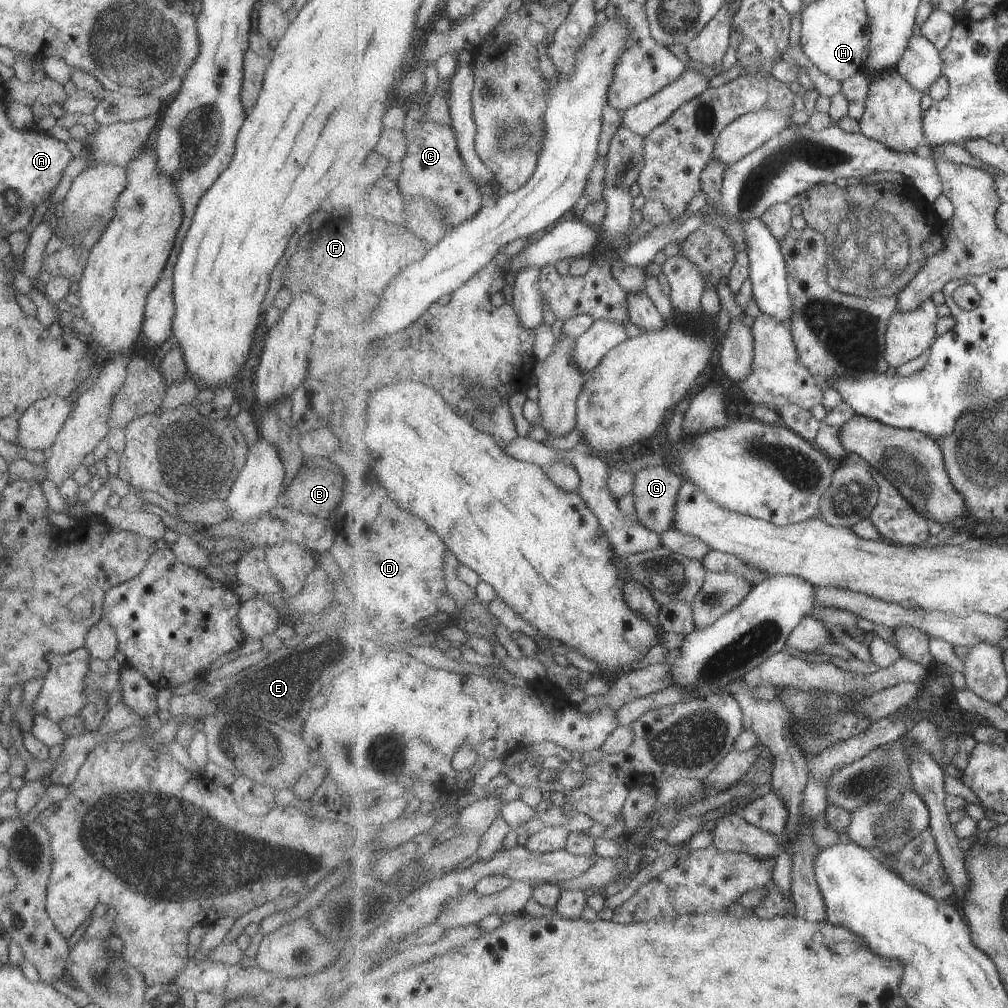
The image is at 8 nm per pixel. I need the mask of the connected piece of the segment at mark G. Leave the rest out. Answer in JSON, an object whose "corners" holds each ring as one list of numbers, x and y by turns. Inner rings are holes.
{"corners":[[667,466,638,469,633,501,639,521,648,529,664,533,674,526,676,502,685,478]]}

